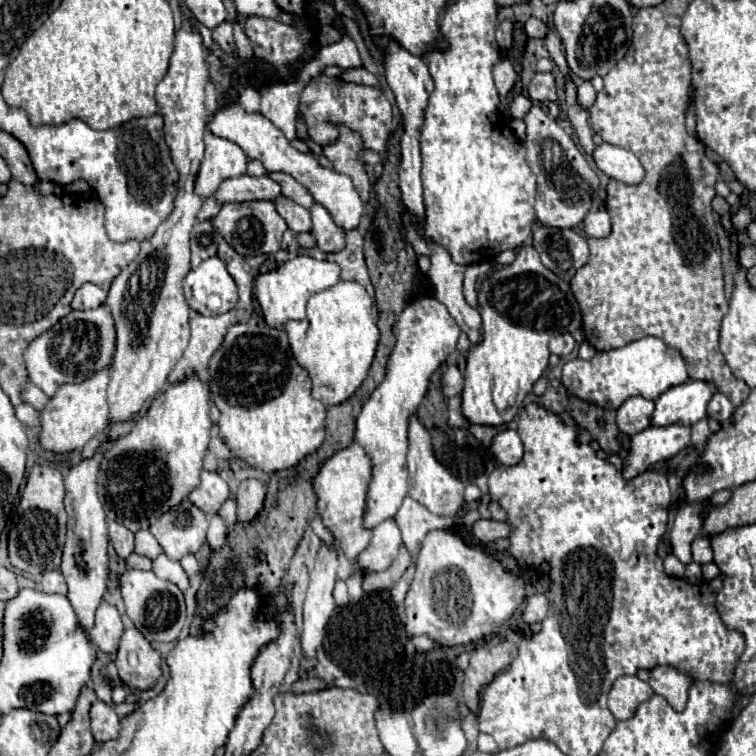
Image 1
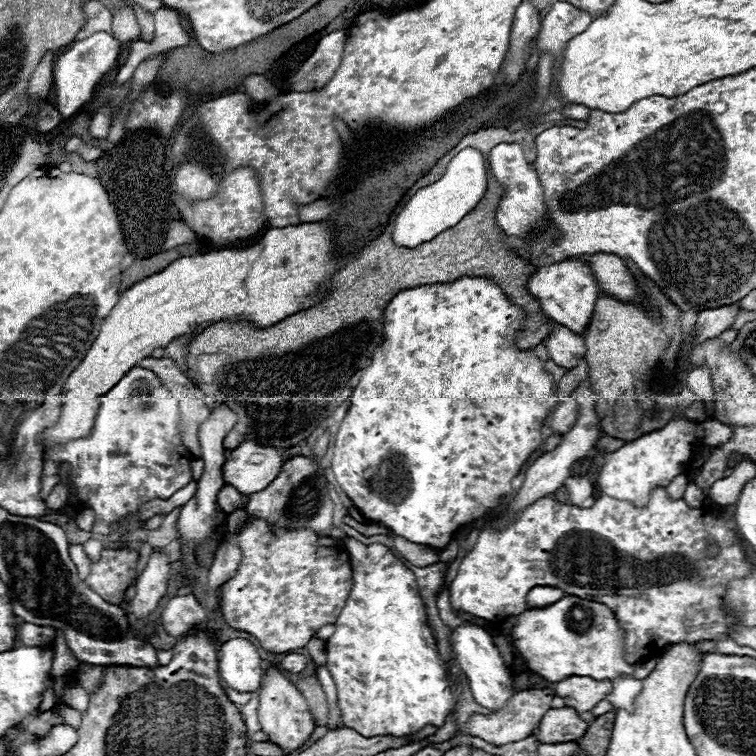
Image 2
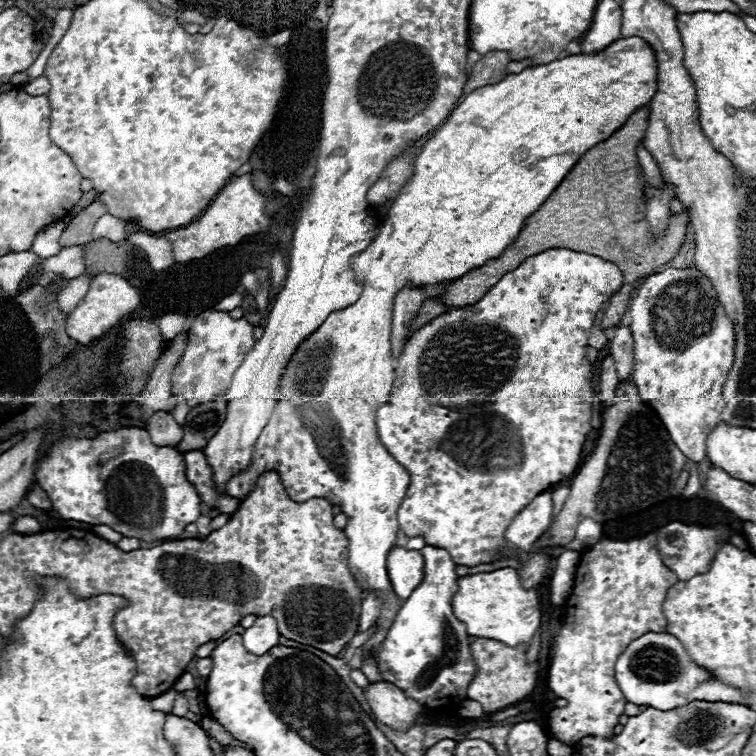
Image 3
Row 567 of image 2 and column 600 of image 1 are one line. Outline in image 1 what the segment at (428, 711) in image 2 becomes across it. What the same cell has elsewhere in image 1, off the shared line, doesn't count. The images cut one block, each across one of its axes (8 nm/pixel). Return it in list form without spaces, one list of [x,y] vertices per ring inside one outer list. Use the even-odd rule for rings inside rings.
[[[654,336],[640,338],[624,348],[598,352],[592,360],[570,360],[564,364],[562,370],[562,382],[574,396],[586,402],[594,402],[606,410],[618,410],[622,402],[632,396],[656,400],[664,390],[678,386],[686,380],[688,370],[680,352],[666,346],[660,338]]]

